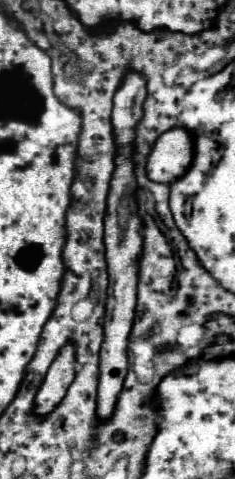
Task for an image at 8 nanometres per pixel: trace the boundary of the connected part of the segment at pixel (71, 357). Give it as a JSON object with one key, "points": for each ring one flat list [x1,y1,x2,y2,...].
{"points":[[65,344,57,358,53,360,47,376,45,376,45,382,41,384,39,392,37,392,37,412,39,414,49,414,65,396,69,384,73,382,75,378,75,366,77,366,77,360,75,360,75,344]]}

